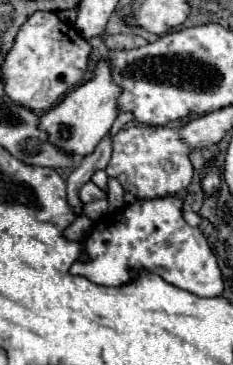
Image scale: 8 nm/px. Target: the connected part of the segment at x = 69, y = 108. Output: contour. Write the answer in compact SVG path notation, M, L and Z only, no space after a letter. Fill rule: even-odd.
M100 59L96 65L96 71L94 71L94 79L86 81L84 85L70 91L60 101L60 105L56 105L48 113L44 113L40 117L38 129L46 129L46 133L50 133L50 143L58 145L58 149L66 149L66 153L74 153L74 157L76 155L86 157L86 155L94 153L98 141L102 141L102 137L108 133L114 119L118 117L118 113L116 113L118 95L120 95L120 87L114 85L110 79L108 59Z

